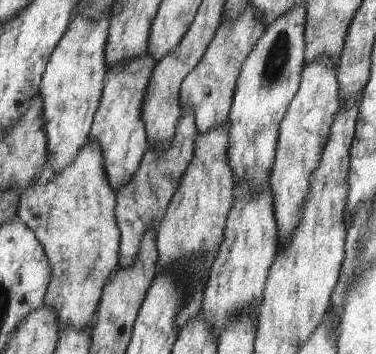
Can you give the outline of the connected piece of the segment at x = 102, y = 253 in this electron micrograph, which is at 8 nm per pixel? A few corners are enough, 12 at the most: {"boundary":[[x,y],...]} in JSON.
{"boundary":[[89,142],[48,160],[18,218],[48,253],[59,328],[96,326],[120,267],[116,192]]}

